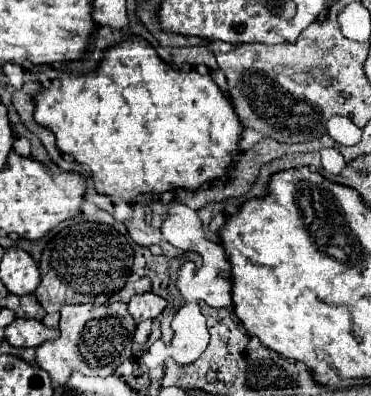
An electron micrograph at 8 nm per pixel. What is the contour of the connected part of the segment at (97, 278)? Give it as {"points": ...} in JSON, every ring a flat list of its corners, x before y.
{"points":[[73,224,59,234,55,234,43,248,39,272,41,284,35,290,39,304,45,308,47,316,43,324,47,328,57,328,59,308,63,304,107,304,117,290,121,290,131,276,133,250,123,234,107,224]]}

